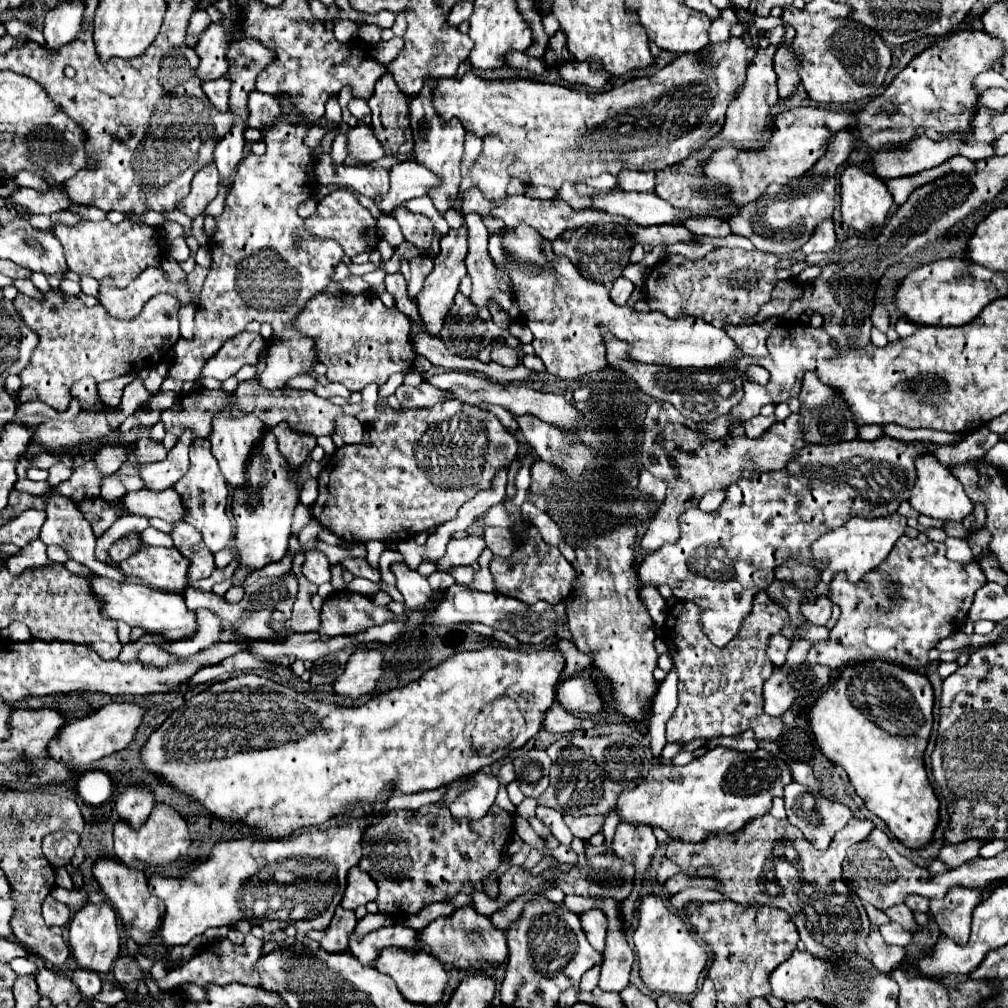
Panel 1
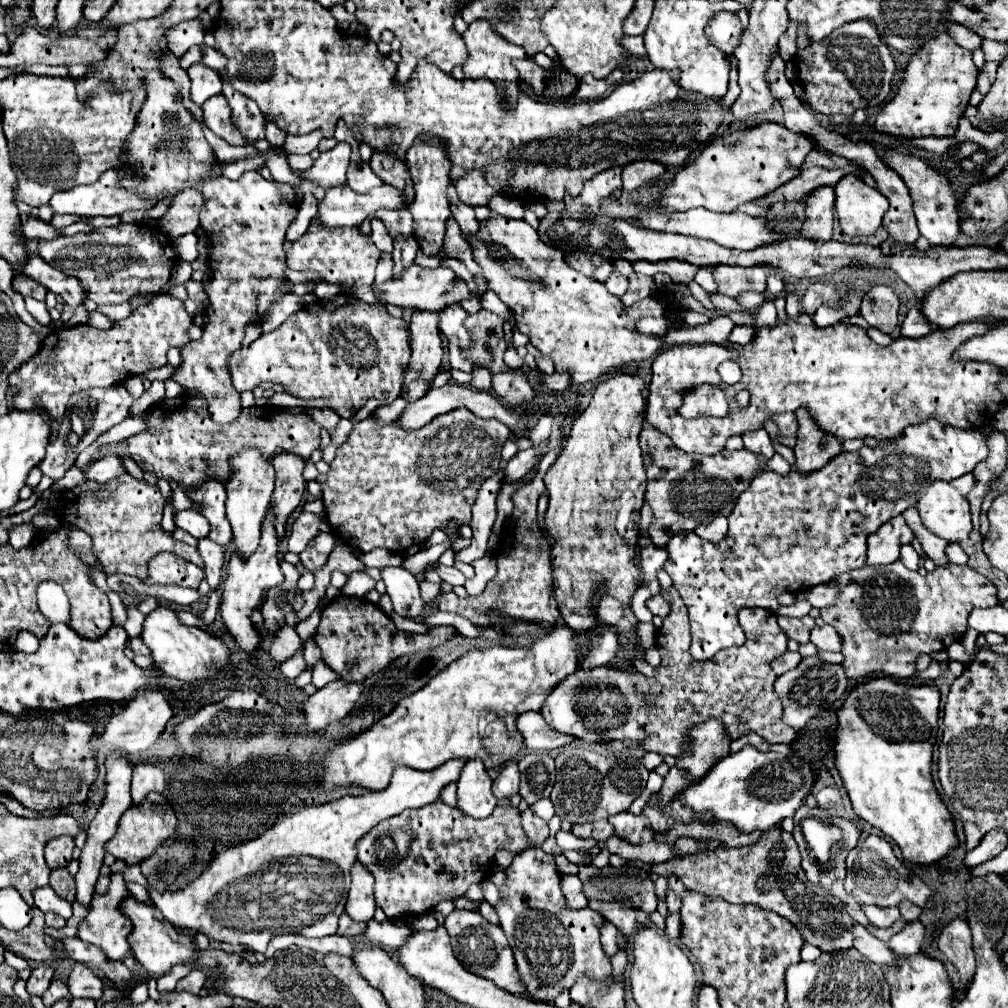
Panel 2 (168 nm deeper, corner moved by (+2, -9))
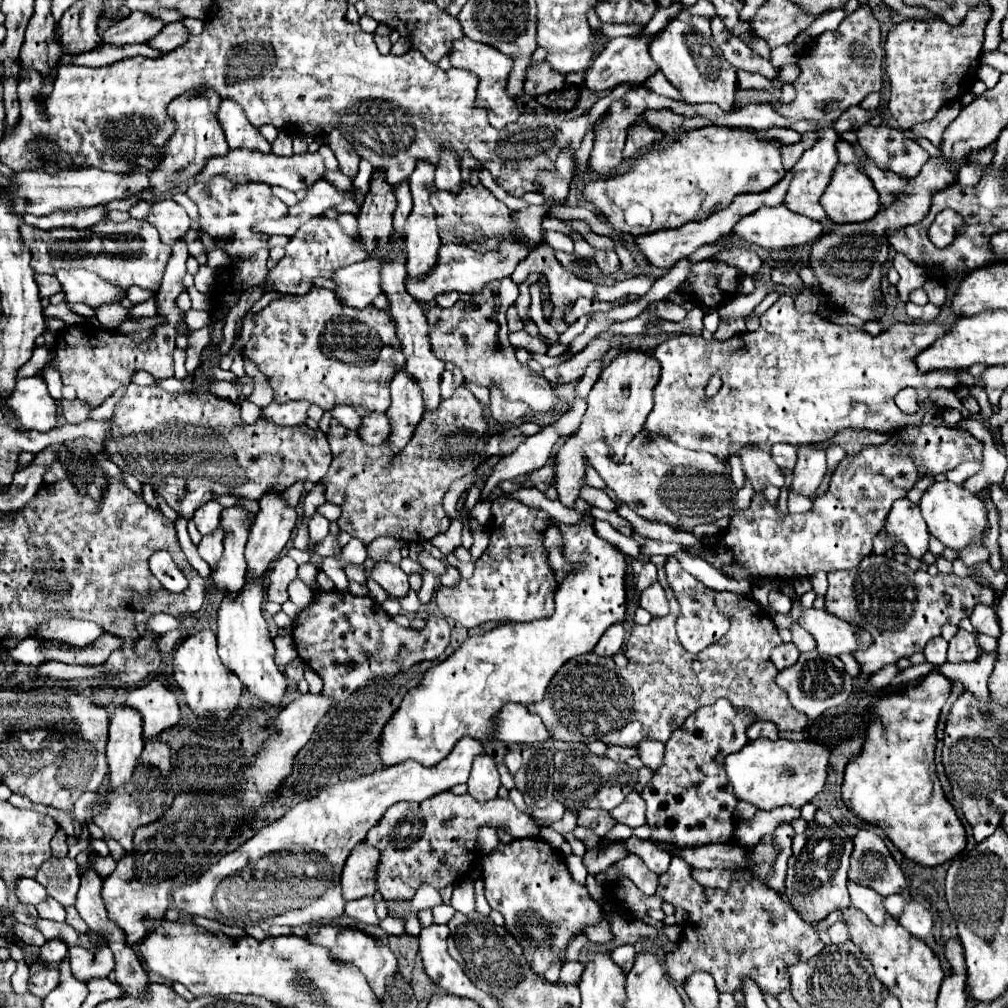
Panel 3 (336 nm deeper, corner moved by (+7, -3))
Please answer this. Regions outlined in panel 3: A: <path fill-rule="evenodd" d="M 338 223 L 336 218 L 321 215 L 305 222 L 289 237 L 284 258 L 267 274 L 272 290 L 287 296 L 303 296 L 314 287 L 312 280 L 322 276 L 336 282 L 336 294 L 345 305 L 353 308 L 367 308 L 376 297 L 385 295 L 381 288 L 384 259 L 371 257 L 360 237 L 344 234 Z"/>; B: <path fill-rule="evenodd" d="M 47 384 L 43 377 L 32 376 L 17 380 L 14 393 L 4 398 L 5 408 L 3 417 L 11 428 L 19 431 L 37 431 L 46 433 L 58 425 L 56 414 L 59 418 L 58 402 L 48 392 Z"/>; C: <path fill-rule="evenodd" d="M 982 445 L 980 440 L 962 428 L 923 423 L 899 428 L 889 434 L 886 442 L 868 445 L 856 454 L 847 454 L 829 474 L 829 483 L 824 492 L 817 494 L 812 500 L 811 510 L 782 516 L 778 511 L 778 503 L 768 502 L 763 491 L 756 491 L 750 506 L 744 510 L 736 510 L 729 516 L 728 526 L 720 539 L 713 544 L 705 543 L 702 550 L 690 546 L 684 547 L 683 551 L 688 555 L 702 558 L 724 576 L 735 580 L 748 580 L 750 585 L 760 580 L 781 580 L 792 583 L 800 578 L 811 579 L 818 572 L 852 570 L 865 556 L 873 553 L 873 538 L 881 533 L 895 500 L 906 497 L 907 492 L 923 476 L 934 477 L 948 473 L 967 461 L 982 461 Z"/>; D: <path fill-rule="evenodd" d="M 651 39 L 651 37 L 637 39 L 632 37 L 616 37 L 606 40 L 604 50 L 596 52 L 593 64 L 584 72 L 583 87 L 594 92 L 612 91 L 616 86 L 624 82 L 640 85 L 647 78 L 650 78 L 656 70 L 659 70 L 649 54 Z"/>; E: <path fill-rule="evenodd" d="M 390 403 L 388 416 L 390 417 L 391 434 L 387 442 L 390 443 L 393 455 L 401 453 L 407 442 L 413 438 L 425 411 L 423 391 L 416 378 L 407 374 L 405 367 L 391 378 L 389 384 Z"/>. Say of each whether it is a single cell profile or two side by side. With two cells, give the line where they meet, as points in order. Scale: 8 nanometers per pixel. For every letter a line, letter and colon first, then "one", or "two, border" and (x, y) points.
A: two, border (370, 256), (361, 261), (344, 265), (333, 274), (333, 278)
B: one
C: one
D: one
E: one

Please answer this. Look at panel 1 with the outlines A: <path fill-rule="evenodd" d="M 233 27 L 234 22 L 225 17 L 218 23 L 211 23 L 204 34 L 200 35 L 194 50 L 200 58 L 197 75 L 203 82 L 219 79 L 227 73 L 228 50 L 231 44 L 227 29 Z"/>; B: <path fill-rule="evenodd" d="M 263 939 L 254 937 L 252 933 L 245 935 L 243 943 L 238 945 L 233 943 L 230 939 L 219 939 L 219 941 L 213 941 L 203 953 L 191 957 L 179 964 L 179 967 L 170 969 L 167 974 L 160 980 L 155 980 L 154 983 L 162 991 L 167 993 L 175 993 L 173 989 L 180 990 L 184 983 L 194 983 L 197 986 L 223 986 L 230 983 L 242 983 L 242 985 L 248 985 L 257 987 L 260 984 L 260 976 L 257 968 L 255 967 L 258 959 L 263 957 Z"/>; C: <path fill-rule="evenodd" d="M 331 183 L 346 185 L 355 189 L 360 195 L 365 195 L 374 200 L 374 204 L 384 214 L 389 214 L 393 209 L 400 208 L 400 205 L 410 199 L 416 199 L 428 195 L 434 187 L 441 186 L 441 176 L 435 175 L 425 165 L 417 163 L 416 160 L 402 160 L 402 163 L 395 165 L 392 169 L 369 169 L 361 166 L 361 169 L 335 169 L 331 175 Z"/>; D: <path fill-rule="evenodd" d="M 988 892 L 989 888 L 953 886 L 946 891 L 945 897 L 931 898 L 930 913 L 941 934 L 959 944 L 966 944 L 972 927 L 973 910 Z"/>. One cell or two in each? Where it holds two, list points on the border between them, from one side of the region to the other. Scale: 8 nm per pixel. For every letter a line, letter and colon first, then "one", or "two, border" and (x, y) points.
A: one
B: one
C: two, border (390, 171), (388, 190), (374, 200)
D: one

